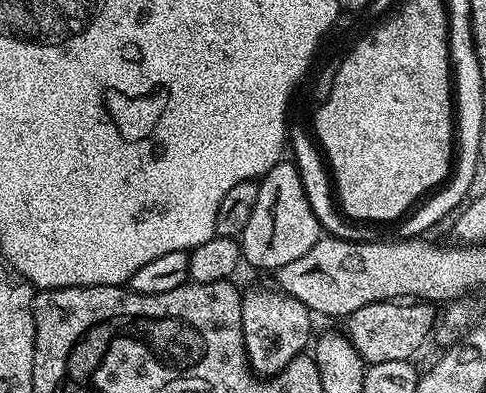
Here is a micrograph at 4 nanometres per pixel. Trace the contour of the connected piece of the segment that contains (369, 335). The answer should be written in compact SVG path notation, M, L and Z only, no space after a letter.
M381 300L379 304L360 306L353 314L345 317L344 334L352 342L352 346L360 354L360 358L367 364L376 362L400 362L410 360L413 352L425 342L434 328L434 308L430 302L395 302L393 300Z

